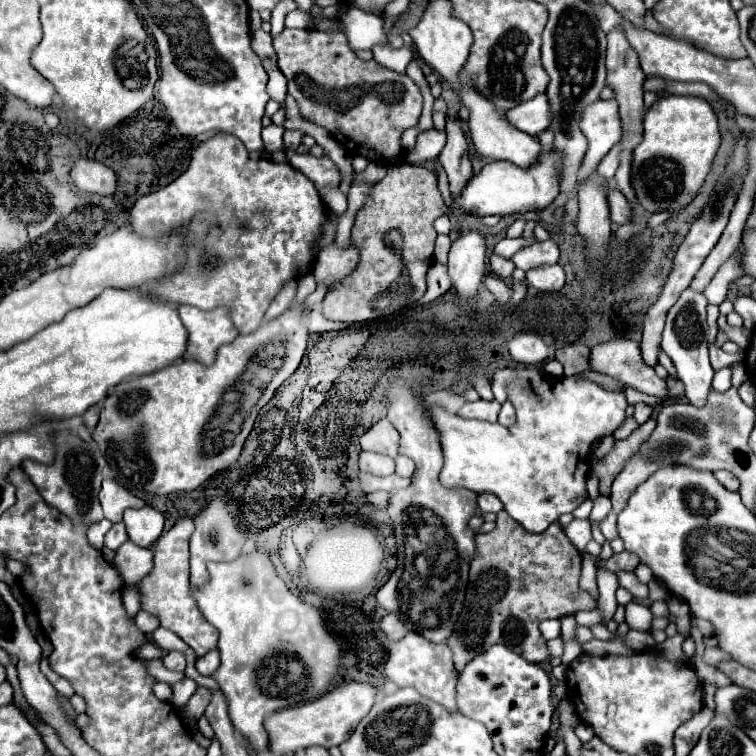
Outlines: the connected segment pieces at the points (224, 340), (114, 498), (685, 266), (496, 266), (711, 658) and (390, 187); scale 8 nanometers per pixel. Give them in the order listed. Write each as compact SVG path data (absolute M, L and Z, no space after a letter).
M182 304L178 306L178 312L190 334L184 358L196 358L204 364L212 364L218 346L228 344L238 336L228 308L214 308L204 312L200 308Z
M114 480L102 482L102 490L100 490L98 498L100 498L100 504L104 508L104 516L110 522L120 522L122 512L126 508L142 508L144 506L144 500L140 500L132 492L126 492L126 488L116 484Z
M742 134L740 140L736 142L736 148L734 148L728 164L726 164L726 170L722 172L722 176L718 178L718 182L716 182L716 186L714 186L714 192L712 192L708 204L704 206L702 214L700 214L700 216L696 218L696 222L690 226L688 236L686 236L684 242L680 244L680 248L678 248L678 252L676 252L676 256L674 256L674 266L672 266L672 270L670 270L670 276L668 276L668 280L666 280L666 284L664 284L662 294L660 294L658 300L650 306L650 310L648 310L646 318L644 318L642 356L644 356L644 360L646 360L650 366L654 366L654 364L658 362L658 344L660 344L660 338L662 338L664 320L666 320L668 310L676 304L676 300L680 298L682 290L686 290L686 288L690 286L690 282L692 282L692 278L696 276L696 272L700 270L702 262L704 262L706 256L712 252L712 248L718 244L718 240L720 240L720 236L722 236L722 232L724 232L724 228L726 228L726 224L728 224L730 212L732 212L732 208L734 208L740 192L742 192L744 178L746 178L746 174L748 174L746 144L748 144L746 134Z
M492 256L492 258L490 258L490 270L492 270L494 274L498 274L500 278L504 278L504 280L506 280L506 278L512 274L514 264L512 264L512 260L508 260L508 258Z
M706 648L706 652L704 652L704 662L706 664L718 666L724 660L730 660L730 656L726 656L726 652L718 652L716 648Z
M412 164L388 166L386 176L378 184L374 184L366 204L356 212L356 220L352 226L352 240L360 252L360 262L350 276L346 276L342 282L338 282L334 288L328 290L322 302L324 316L334 322L364 324L416 304L426 292L426 272L434 262L432 252L436 230L432 222L446 212L448 208L438 192L434 172L426 170L424 166L412 166Z

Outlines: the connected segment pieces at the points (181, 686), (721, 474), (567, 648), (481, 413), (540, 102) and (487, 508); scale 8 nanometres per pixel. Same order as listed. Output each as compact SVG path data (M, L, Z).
M186 678L186 680L178 682L178 684L174 684L172 688L174 688L172 704L174 704L176 708L180 708L180 706L184 706L184 704L190 700L190 696L196 692L196 688L198 688L198 686L196 686L196 682L194 682L194 680Z
M718 470L714 476L716 476L716 478L718 478L718 482L720 482L720 484L724 484L728 490L738 492L738 488L740 488L740 480L738 480L732 472L728 472L728 470Z
M577 639L570 642L564 642L564 652L562 655L562 663L566 666L570 665L572 660L575 660L583 653L581 644Z
M476 400L476 402L466 402L458 414L466 416L466 418L478 418L478 420L486 420L486 422L496 422L498 420L498 412L500 412L500 404L496 400Z
M542 92L536 98L520 104L518 108L508 110L508 120L518 130L532 134L532 136L546 130L552 122L552 110L550 110L550 102L548 102L546 92Z
M490 492L478 494L478 506L480 506L480 510L484 514L486 512L500 512L502 510L502 502L494 494L490 494Z

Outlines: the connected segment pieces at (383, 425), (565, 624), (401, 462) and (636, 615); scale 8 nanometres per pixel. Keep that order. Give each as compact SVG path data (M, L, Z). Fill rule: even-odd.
M382 418L366 434L360 436L360 444L362 444L362 450L380 452L394 458L394 438L396 438L394 426L386 418Z
M566 616L560 622L562 622L562 640L574 638L576 636L576 620L574 620L574 616Z
M406 456L396 458L396 474L410 478L414 474L414 470L416 470L416 466L414 466L414 462L410 458L406 458Z
M638 602L626 604L626 624L632 630L650 630L650 622L652 622L652 612L648 606Z

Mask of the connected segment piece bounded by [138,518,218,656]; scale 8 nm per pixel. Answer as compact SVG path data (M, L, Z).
M184 518L184 520L176 522L166 534L162 534L158 538L158 542L154 544L154 568L152 568L152 572L148 576L144 576L138 582L138 592L140 592L142 610L146 610L148 614L156 616L162 622L164 628L172 630L190 648L194 648L196 656L202 656L208 650L216 648L218 632L212 628L212 624L208 624L208 620L198 610L194 598L190 596L190 584L188 584L188 560L190 560L188 540L190 540L192 532L194 532L194 522L190 518Z

